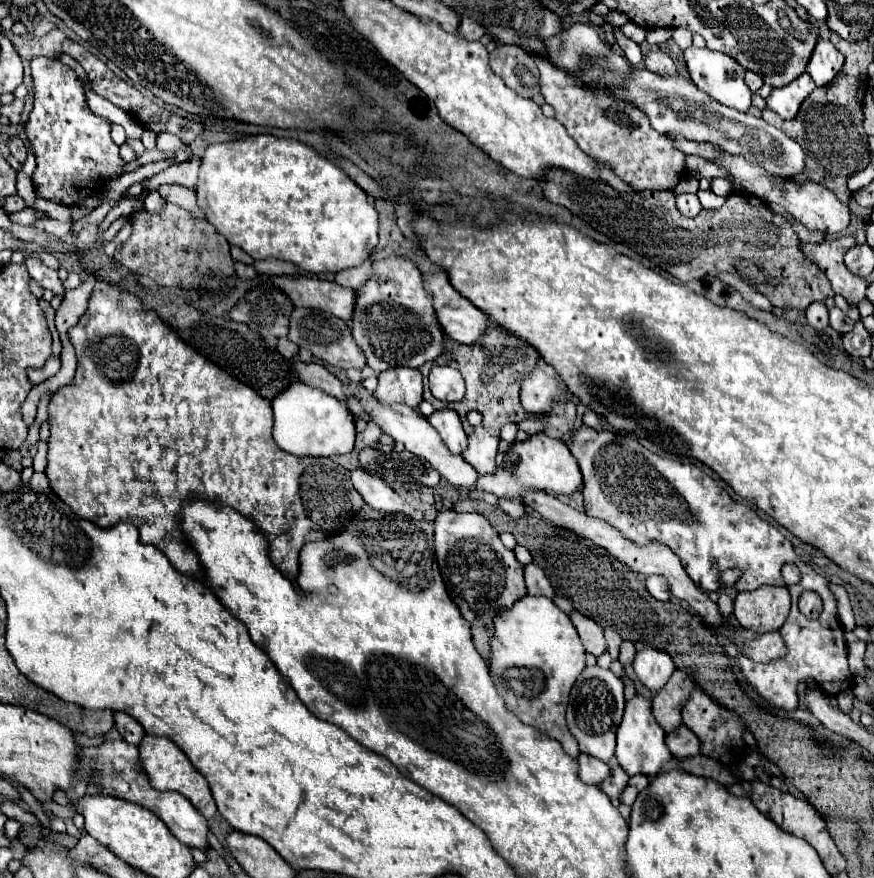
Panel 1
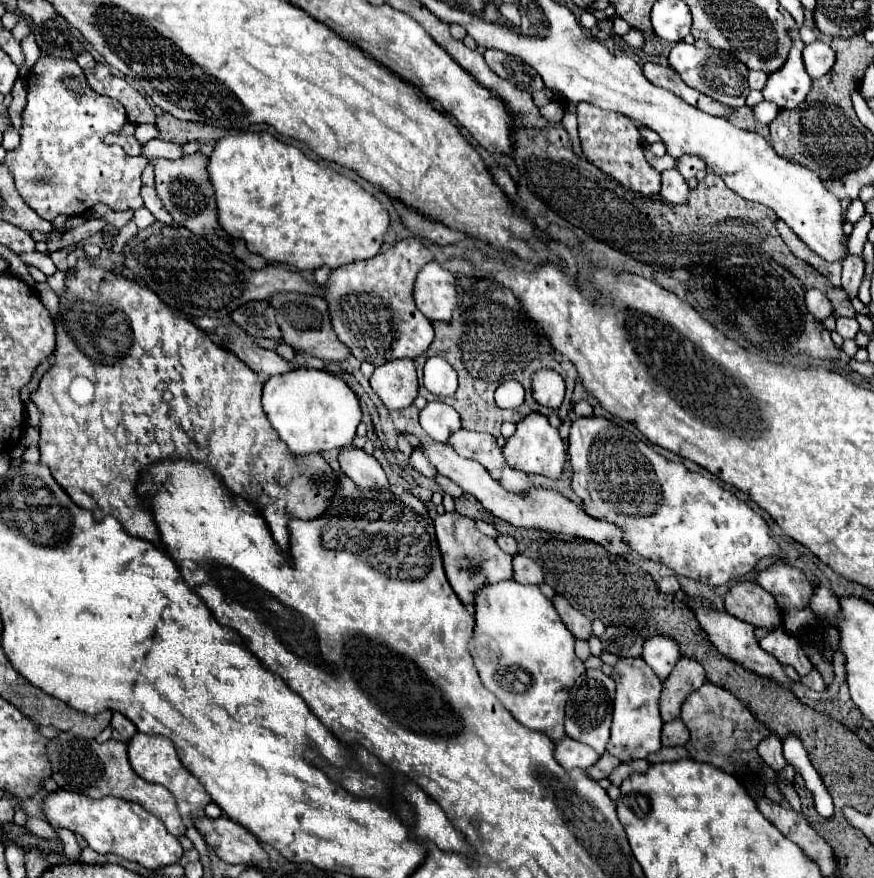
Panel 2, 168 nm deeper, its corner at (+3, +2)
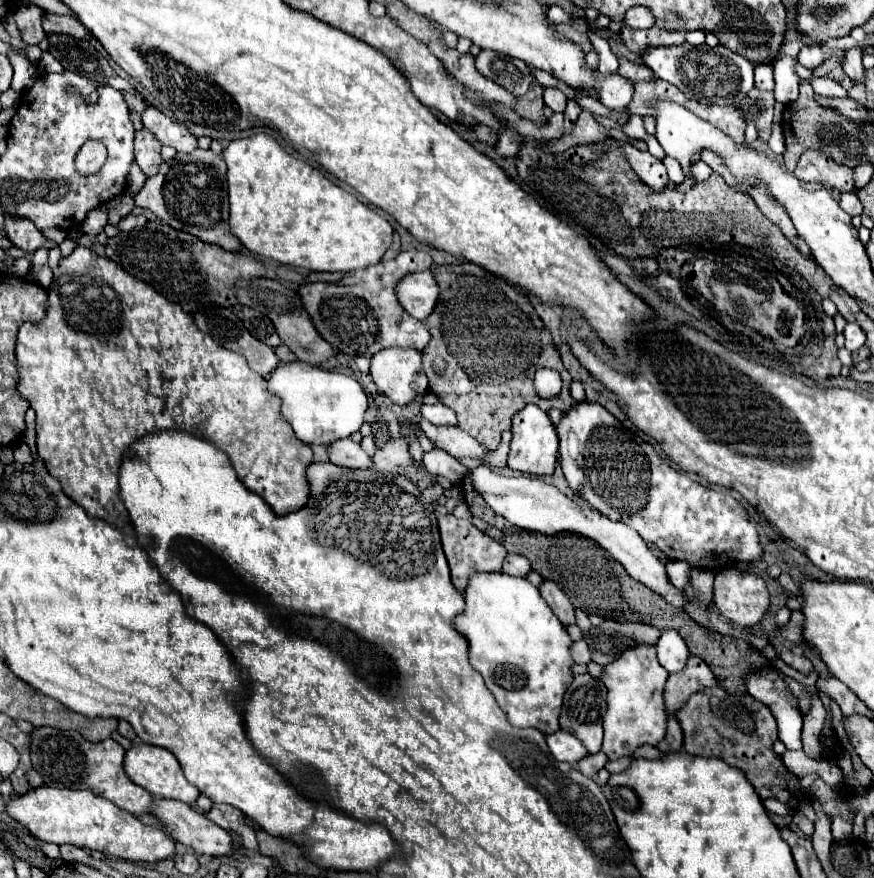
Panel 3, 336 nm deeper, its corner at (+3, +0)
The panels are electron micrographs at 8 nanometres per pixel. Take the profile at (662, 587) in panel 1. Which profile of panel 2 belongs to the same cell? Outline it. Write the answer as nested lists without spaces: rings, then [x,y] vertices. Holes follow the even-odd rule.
[[[665,576],[661,582],[659,582],[659,590],[665,592],[665,594],[675,594],[679,590],[679,582],[677,582],[677,576]]]

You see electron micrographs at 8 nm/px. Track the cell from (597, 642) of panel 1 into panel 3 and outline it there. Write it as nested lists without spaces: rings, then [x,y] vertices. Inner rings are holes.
[[[543,582],[539,588],[541,596],[545,598],[545,602],[549,604],[549,608],[553,610],[553,614],[561,620],[563,626],[571,626],[575,624],[575,608],[569,602],[569,598],[565,596],[565,592],[553,584],[553,582]]]

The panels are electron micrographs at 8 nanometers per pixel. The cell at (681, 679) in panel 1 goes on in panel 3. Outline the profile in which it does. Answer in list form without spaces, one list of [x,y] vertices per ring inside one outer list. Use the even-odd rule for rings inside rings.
[[[691,656],[685,664],[685,668],[681,672],[669,674],[667,684],[665,684],[665,710],[669,716],[673,716],[687,700],[691,694],[707,688],[707,686],[715,686],[717,680],[713,676],[713,672],[709,670],[709,666],[697,658]]]

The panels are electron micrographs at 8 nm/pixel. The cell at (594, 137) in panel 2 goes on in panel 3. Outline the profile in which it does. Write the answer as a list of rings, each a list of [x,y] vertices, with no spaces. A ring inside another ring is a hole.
[[[581,110],[579,120],[575,122],[573,134],[565,134],[563,140],[555,142],[551,148],[555,152],[565,152],[575,144],[593,144],[593,142],[607,140],[607,138],[609,138],[607,128],[603,128],[603,124],[599,124],[589,110]]]

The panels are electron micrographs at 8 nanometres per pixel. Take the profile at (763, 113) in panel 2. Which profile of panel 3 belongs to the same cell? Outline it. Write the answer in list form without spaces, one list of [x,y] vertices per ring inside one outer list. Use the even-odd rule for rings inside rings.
[[[773,122],[773,126],[771,126],[769,148],[771,148],[771,152],[773,152],[775,156],[783,154],[783,150],[785,150],[785,146],[783,146],[783,132],[781,132],[781,126],[779,126],[779,124],[775,124],[775,122]]]

